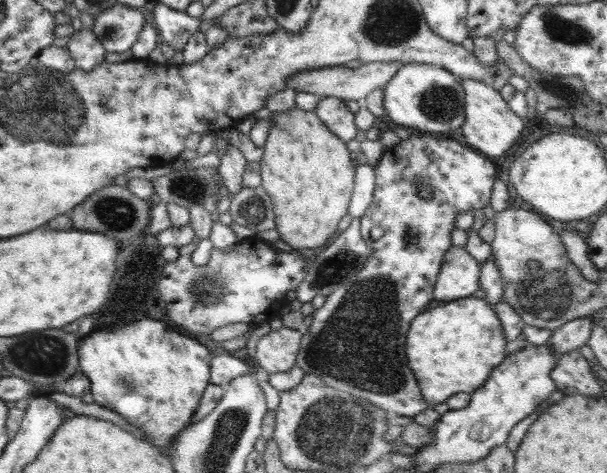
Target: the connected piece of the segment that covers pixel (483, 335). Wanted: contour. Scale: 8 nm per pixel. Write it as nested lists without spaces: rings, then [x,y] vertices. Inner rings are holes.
[[[473,296],[461,297],[451,300],[441,305],[441,307],[431,307],[429,311],[423,311],[421,315],[415,317],[407,331],[407,359],[409,359],[409,369],[415,375],[415,381],[419,385],[421,396],[430,407],[436,403],[445,403],[451,395],[455,393],[473,393],[481,388],[489,373],[507,356],[506,340],[496,311],[481,298]]]

